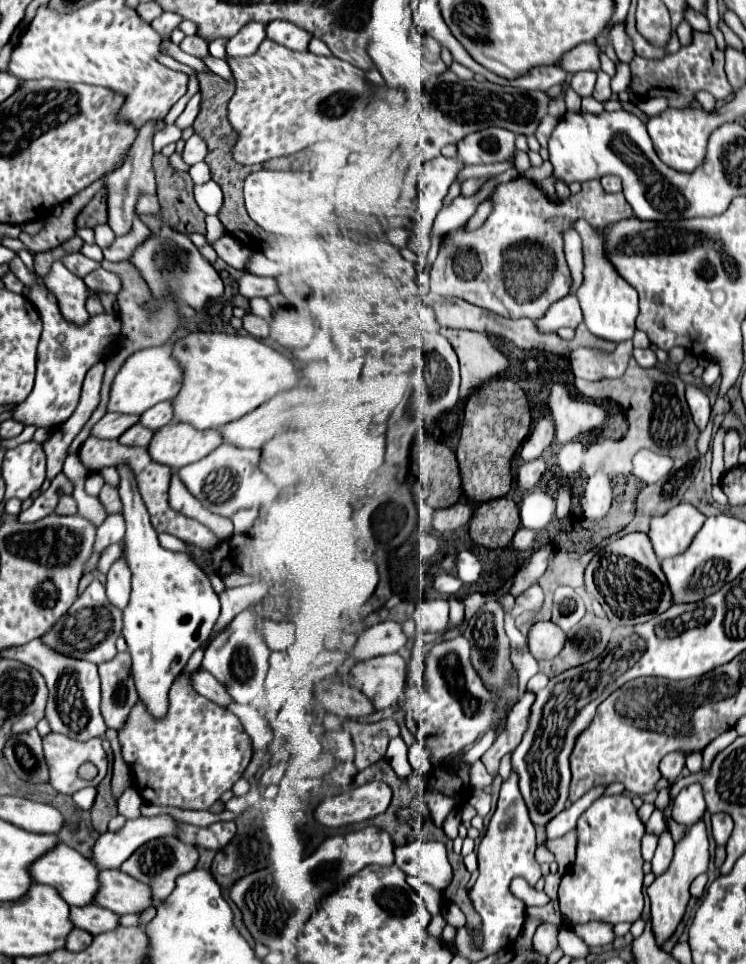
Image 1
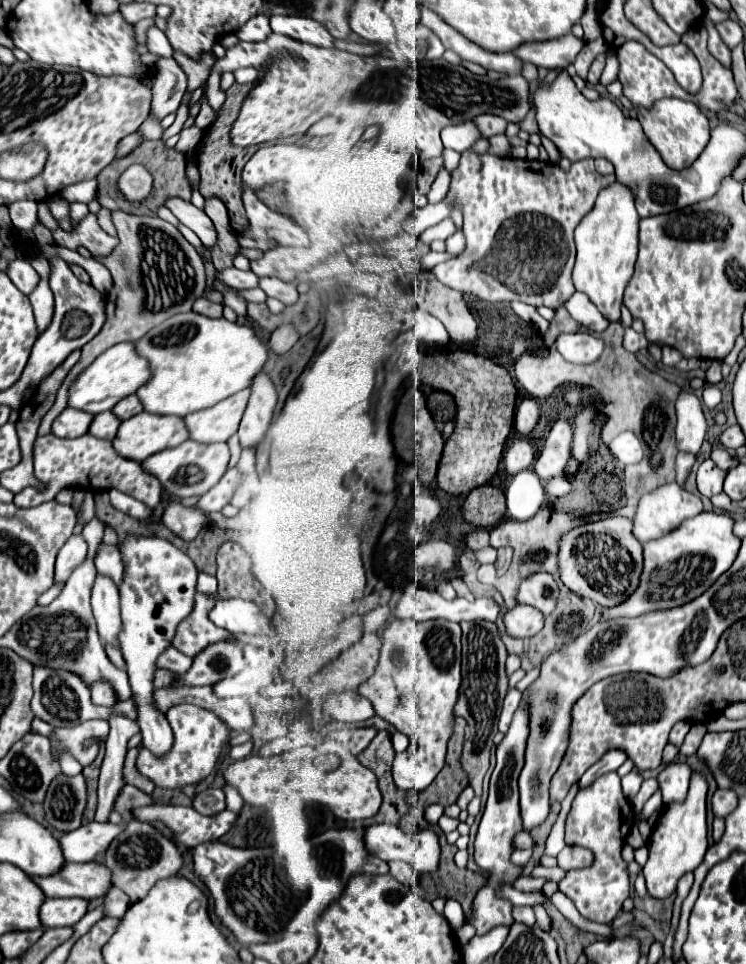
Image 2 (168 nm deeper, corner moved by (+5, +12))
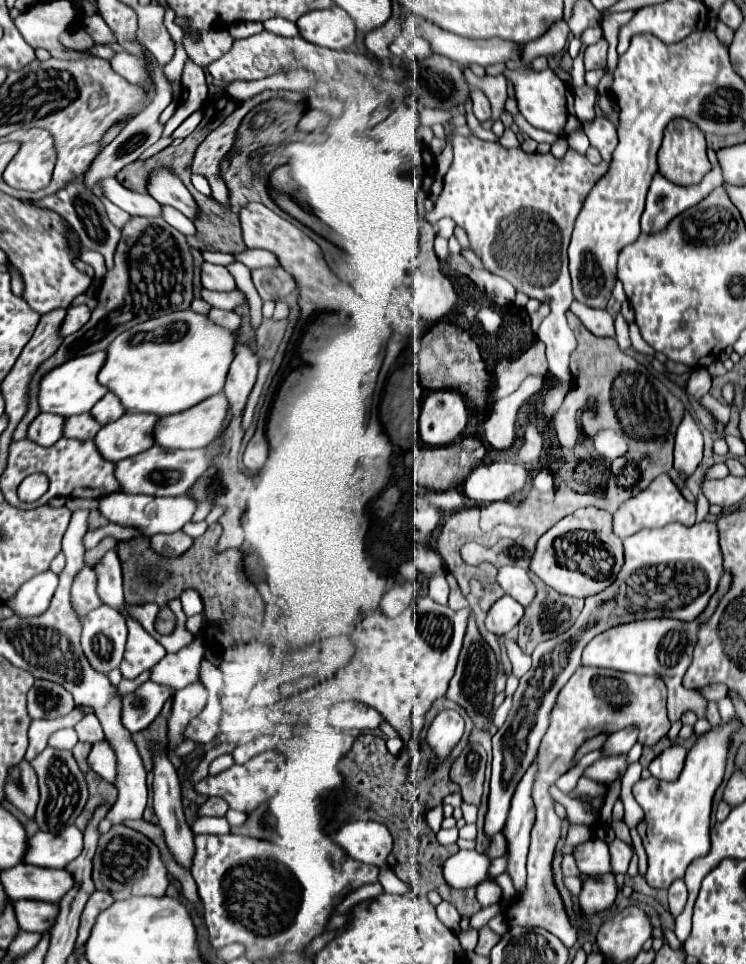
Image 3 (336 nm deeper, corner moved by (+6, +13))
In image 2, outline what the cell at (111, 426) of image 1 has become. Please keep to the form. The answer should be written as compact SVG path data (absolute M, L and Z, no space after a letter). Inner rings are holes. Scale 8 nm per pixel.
M67 408L53 422L53 434L59 438L79 438L87 434L87 426L91 426L91 418L95 418L95 414L83 414L83 410Z

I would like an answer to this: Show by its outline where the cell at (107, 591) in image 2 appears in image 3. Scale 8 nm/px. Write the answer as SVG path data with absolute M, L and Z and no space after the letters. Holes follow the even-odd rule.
M108 605L90 611L82 619L80 645L98 673L110 673L120 665L126 637L126 619Z

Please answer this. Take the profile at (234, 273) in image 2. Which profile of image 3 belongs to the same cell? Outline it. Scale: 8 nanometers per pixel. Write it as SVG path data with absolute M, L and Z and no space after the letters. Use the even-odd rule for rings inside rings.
M202 263L200 267L200 281L204 289L210 291L234 291L236 283L224 265Z

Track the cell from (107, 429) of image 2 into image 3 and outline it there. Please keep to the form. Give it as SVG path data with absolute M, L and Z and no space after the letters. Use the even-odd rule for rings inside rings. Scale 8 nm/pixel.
M84 413L82 417L68 417L64 421L64 437L70 439L94 439L94 435L100 431L100 423Z

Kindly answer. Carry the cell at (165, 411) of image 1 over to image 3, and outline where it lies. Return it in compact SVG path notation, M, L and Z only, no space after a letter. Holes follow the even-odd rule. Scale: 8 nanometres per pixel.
M106 393L106 397L102 397L102 401L98 401L98 405L94 405L94 409L90 409L90 415L94 419L98 419L100 425L106 425L114 419L120 419L124 413L126 411L122 409L122 403L112 393Z

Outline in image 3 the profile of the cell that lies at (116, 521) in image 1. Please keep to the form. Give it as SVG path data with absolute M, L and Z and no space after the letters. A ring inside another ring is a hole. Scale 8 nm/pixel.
M44 571L26 581L26 585L22 585L22 589L18 589L18 593L14 593L12 601L8 601L6 605L14 611L14 615L20 617L42 615L50 605L56 585L58 585L58 575L54 575L52 571Z

